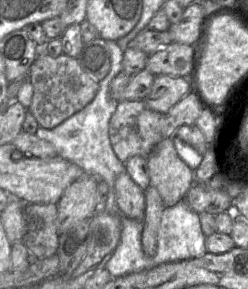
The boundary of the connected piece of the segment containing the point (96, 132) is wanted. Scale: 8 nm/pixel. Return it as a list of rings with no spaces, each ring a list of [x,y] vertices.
[[[106,40],[111,53],[111,68],[108,75],[99,81],[99,90],[95,98],[82,110],[78,111],[53,129],[39,127],[35,133],[41,139],[50,142],[59,156],[79,166],[84,173],[90,174],[100,181],[105,181],[109,191],[103,211],[109,214],[120,214],[115,195],[115,179],[125,170],[125,163],[121,162],[113,151],[110,143],[108,127],[115,112],[118,101],[110,96],[111,81],[123,71],[122,60],[124,50],[116,41]]]

